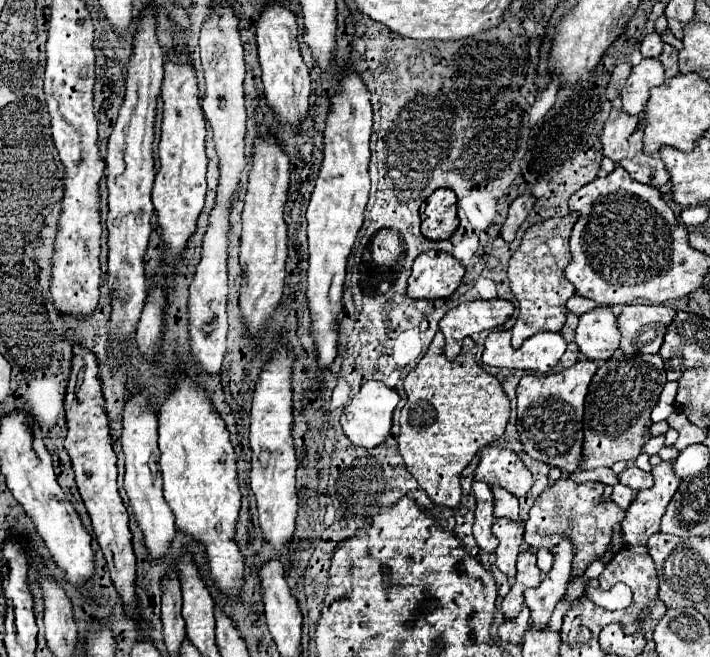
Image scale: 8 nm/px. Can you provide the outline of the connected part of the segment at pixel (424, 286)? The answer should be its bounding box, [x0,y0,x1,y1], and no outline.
[407,250,465,298]

